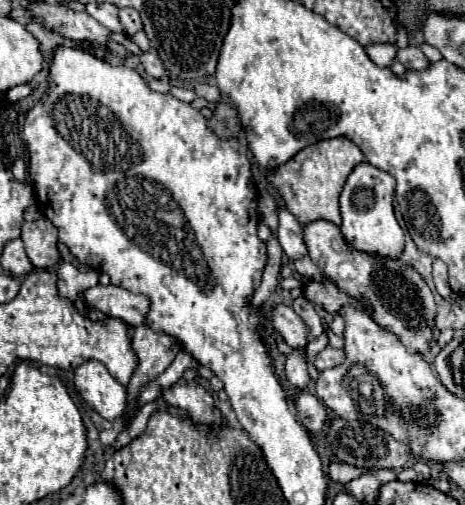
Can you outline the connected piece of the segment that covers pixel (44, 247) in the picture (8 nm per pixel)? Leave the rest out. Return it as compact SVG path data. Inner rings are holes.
M41 217L33 223L23 223L21 239L23 239L27 255L35 267L49 269L59 263L57 229L49 219Z

